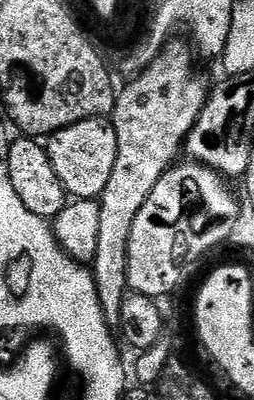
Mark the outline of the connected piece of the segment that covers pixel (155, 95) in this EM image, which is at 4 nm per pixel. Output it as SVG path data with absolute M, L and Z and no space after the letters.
M178 39L166 42L160 54L138 72L139 76L123 90L121 87L110 116L118 140L118 156L114 160L114 172L110 172L110 181L98 199L98 252L90 263L100 307L109 324L121 321L124 299L130 293L128 265L134 220L138 220L142 204L150 200L154 184L172 169L179 159L176 157L181 157L184 140L207 102L208 86L194 72L193 49L187 41Z

